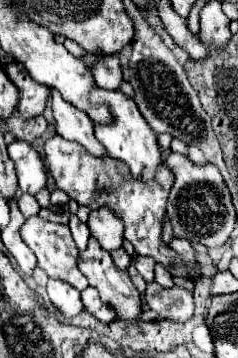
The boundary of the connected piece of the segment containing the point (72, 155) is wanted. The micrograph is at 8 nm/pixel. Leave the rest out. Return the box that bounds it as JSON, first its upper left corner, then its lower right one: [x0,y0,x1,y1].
[46,136,200,282]

